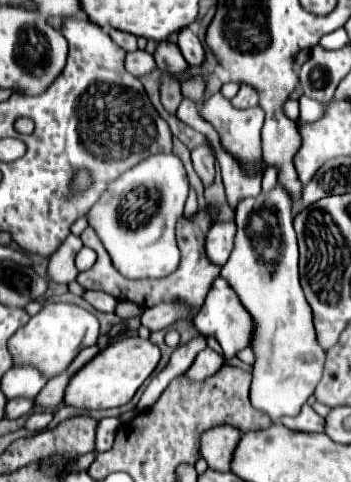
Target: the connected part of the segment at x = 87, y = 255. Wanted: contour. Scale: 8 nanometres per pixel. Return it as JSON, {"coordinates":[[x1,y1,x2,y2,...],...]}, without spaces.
{"coordinates":[[81,248,79,250,79,254,77,254,75,258,75,265,77,266,77,270,87,270,87,268,91,268,93,264,95,264,95,252,91,250,91,248]]}

